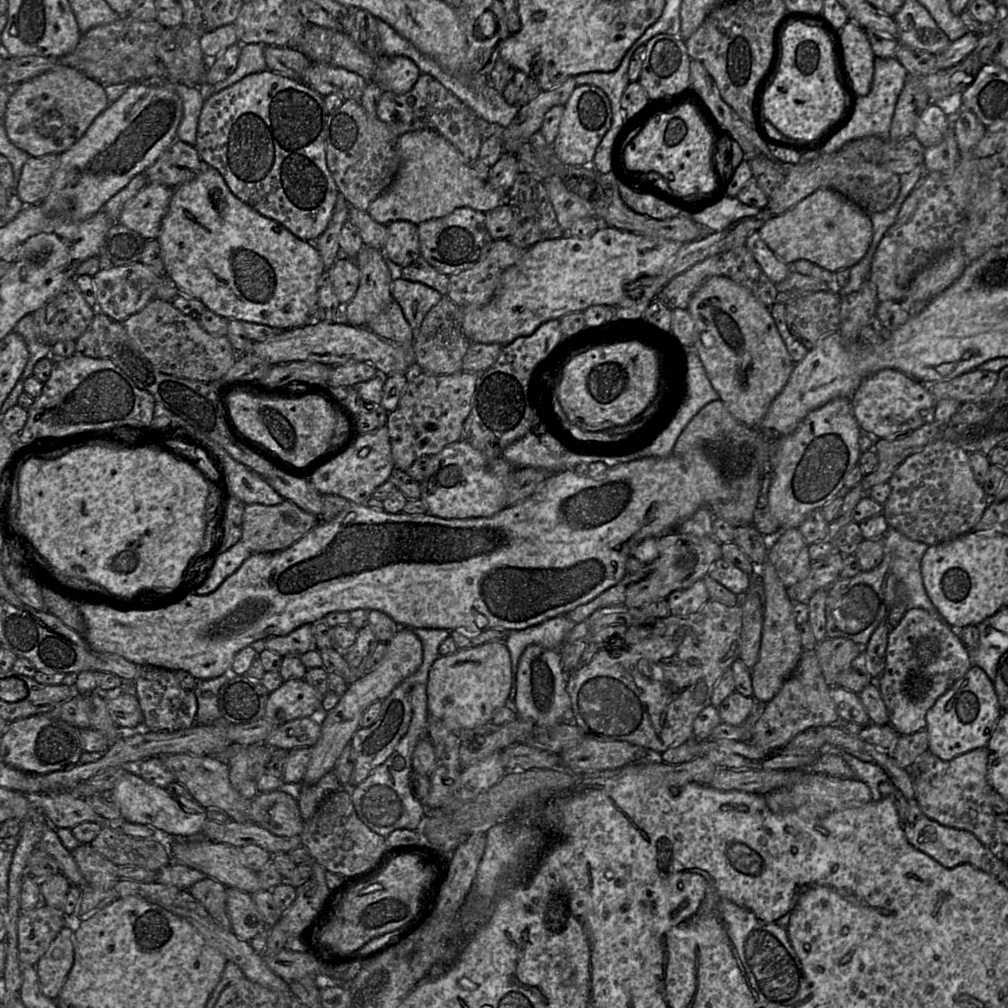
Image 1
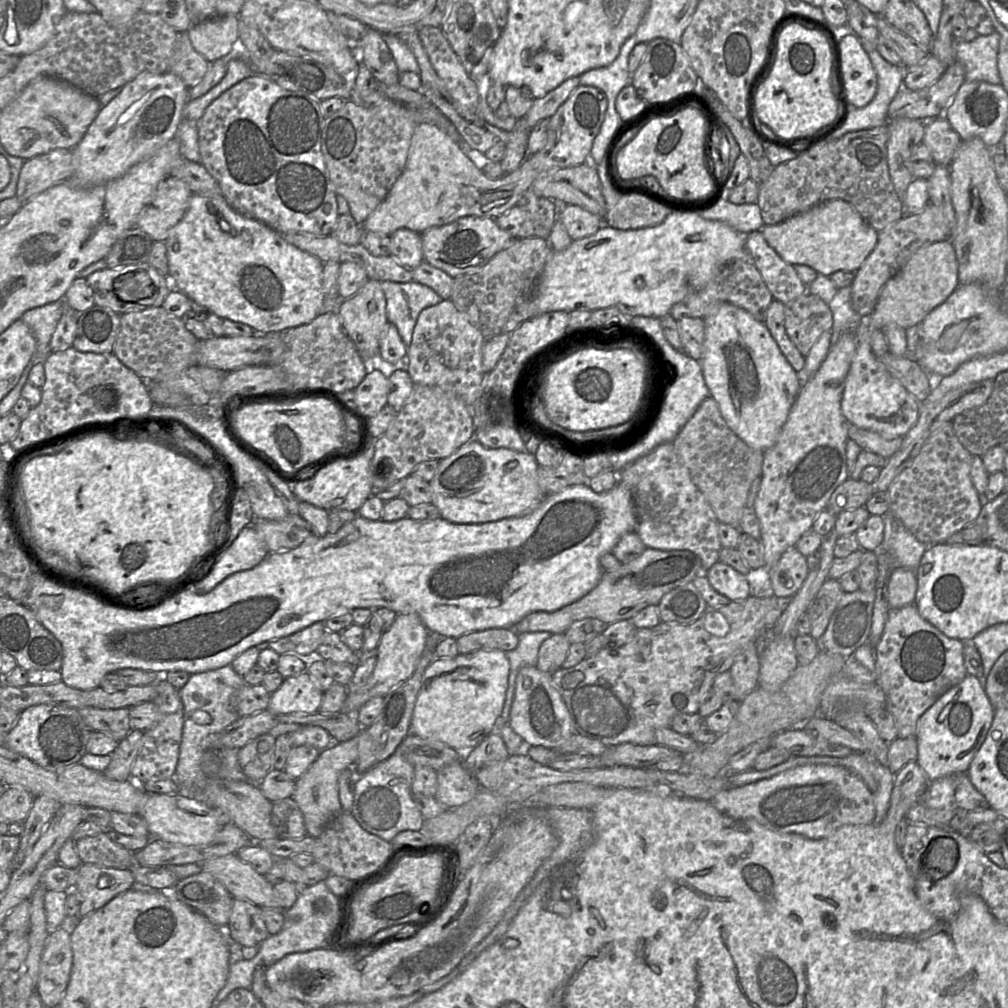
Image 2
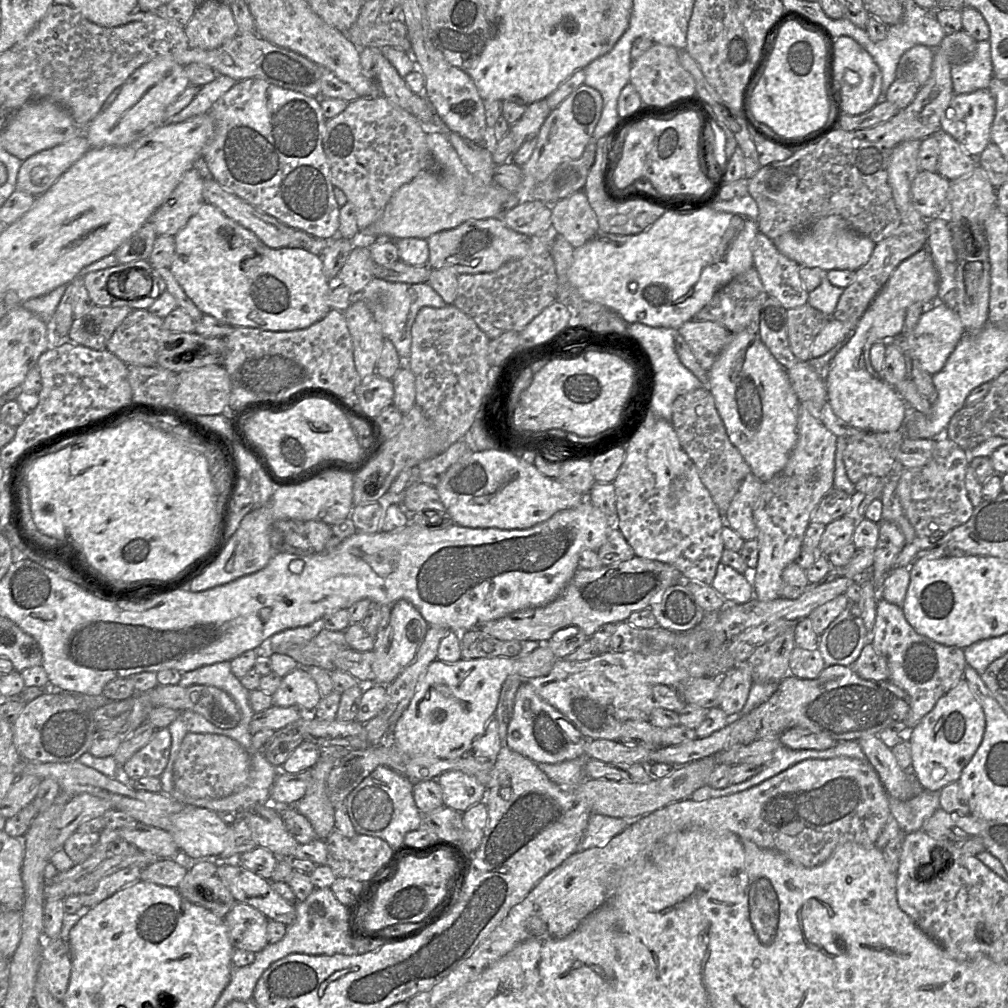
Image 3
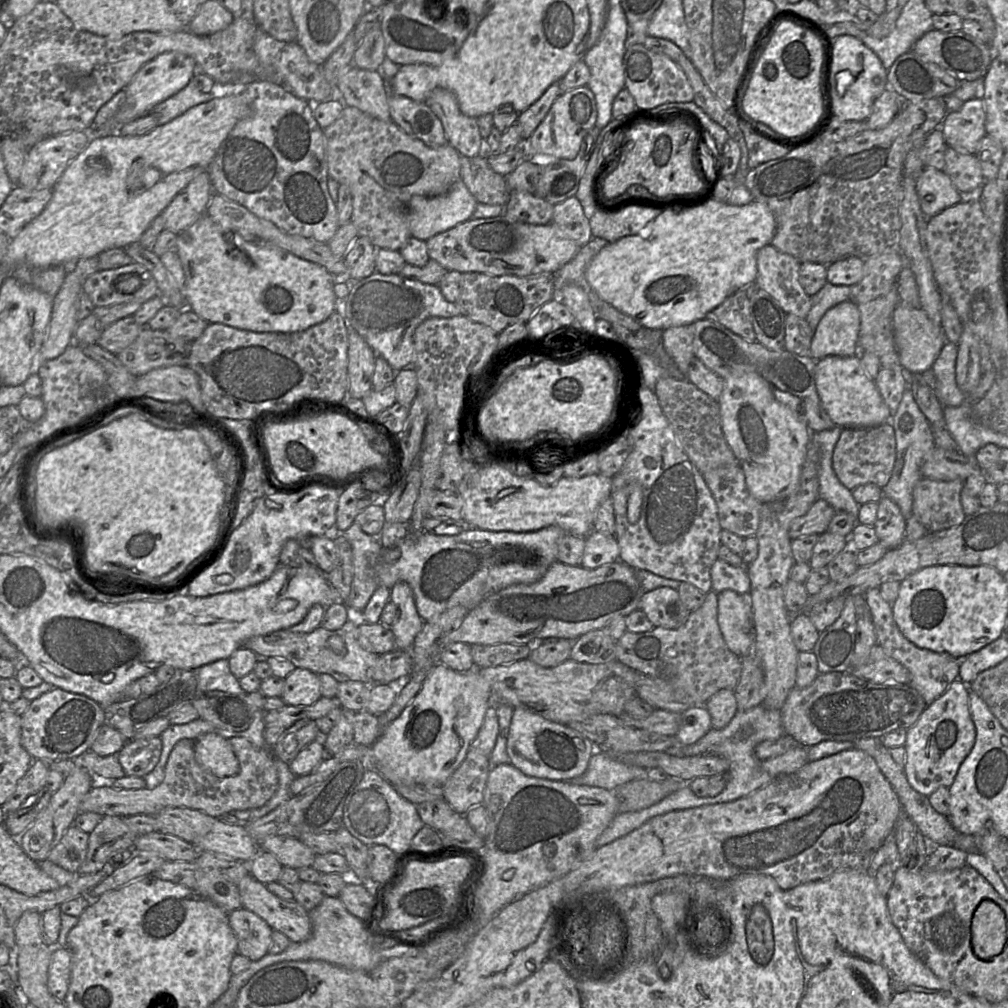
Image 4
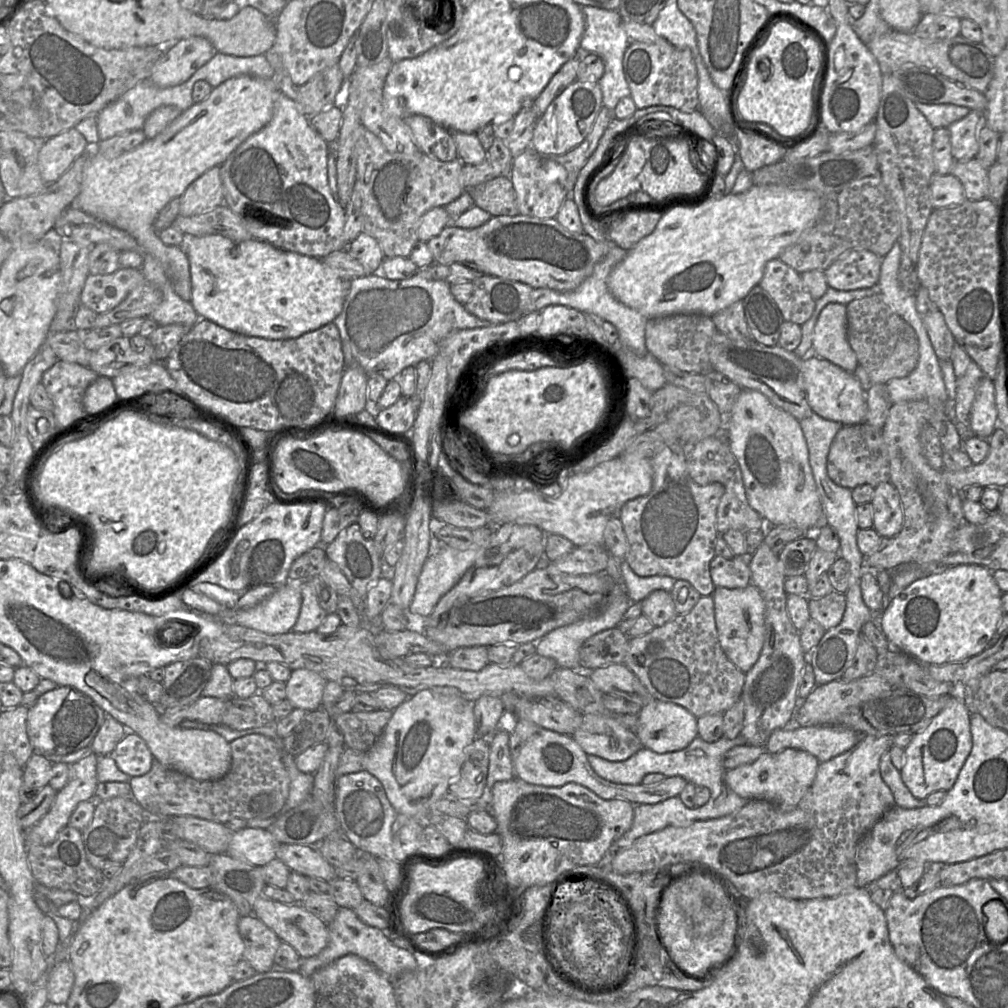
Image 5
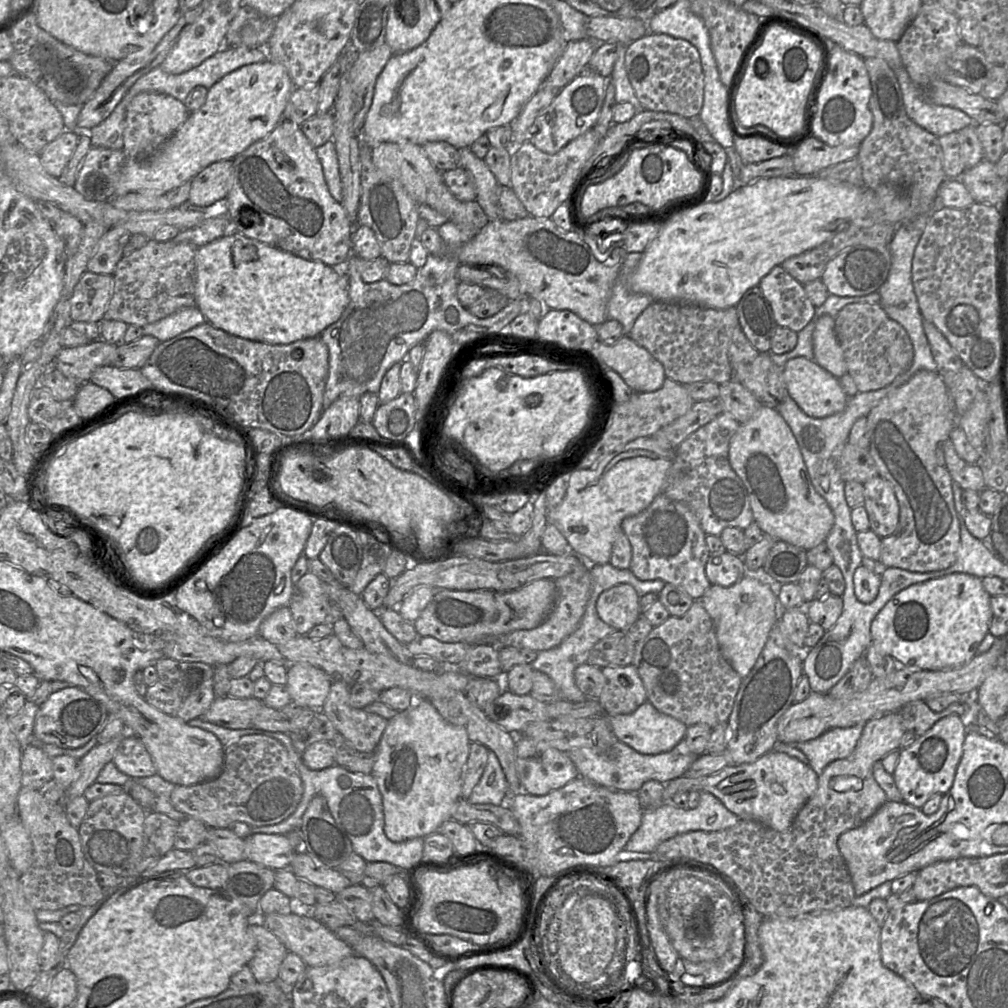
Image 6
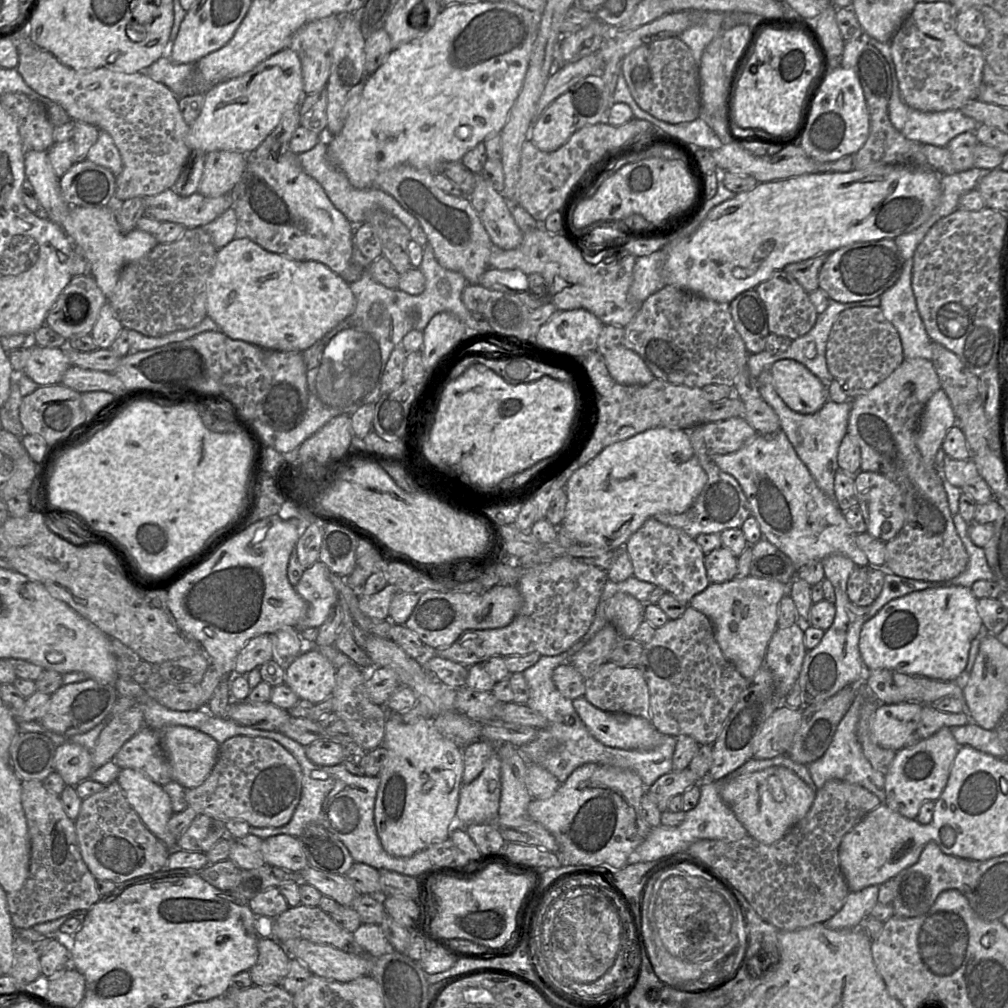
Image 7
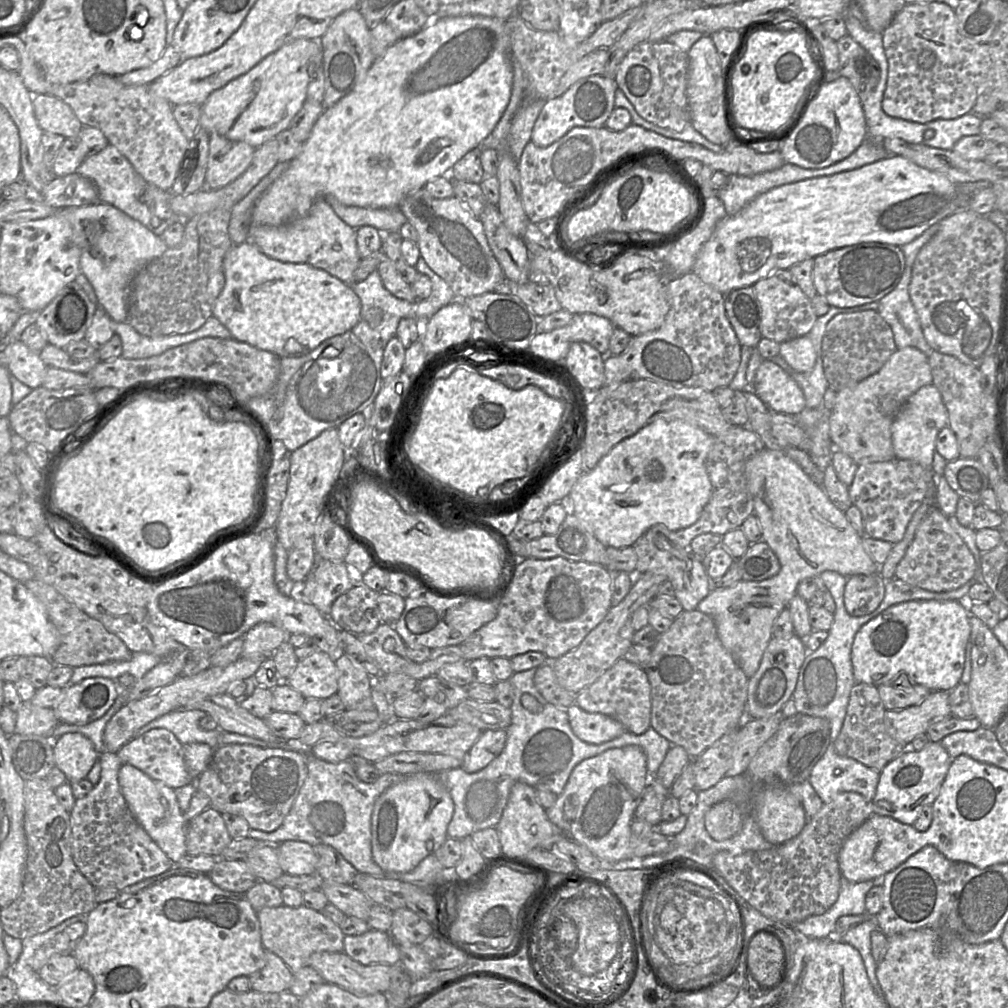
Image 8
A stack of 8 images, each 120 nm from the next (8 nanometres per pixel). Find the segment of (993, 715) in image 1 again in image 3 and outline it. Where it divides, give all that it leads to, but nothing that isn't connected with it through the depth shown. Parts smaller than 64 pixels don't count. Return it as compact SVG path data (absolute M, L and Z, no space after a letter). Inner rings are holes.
M963 678L909 731L911 770L924 790L940 791L957 782L980 746L986 727L983 708Z

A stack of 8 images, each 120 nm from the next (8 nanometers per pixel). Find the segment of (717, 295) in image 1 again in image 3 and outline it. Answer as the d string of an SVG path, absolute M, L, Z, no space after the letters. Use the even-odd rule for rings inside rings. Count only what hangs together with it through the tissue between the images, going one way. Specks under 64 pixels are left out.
M742 331L736 334L732 334L731 341L724 348L721 354L718 356L710 370L708 371L707 388L714 397L715 407L719 413L723 424L725 426L727 435L730 442L740 452L745 462L749 465L751 473L757 477L762 483L769 481L776 474L783 470L789 459L790 453L796 445L798 439L798 416L799 416L799 401L792 389L789 381L787 370L779 364L775 357L771 354L769 349L761 341L758 334L749 331Z

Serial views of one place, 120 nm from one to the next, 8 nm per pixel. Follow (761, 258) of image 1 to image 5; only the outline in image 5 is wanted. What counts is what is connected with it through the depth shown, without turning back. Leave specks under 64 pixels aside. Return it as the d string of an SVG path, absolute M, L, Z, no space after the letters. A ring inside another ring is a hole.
M780 258L766 263L759 286L774 299L785 321L803 325L811 317L816 300L803 285L801 274Z

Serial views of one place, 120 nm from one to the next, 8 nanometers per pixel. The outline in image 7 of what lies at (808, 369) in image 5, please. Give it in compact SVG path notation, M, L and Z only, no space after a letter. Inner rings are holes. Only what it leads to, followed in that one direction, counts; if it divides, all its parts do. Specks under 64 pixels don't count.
M783 359L772 364L775 391L785 404L800 414L813 414L829 400L828 389L803 364Z

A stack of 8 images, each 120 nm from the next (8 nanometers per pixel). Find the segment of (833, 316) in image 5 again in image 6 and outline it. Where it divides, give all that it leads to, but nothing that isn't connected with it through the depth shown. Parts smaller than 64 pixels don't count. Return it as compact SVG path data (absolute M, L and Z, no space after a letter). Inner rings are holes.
M825 314L818 318L813 332L814 360L835 378L847 374L847 364L835 332L835 318Z

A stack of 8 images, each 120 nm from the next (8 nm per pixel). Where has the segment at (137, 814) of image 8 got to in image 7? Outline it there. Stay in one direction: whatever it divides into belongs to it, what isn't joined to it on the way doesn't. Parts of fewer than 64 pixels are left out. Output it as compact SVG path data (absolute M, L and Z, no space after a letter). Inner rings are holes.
M130 768L121 769L117 781L145 826L169 851L177 848L178 839L168 829L168 822L174 814L172 803L163 787Z

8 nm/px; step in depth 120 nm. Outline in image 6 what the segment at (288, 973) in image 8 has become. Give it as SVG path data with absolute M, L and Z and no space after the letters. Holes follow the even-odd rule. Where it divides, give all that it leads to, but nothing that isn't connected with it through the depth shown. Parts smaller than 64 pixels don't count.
M251 924L250 929L256 939L256 950L249 967L258 983L275 982L288 950L279 938L264 926Z

